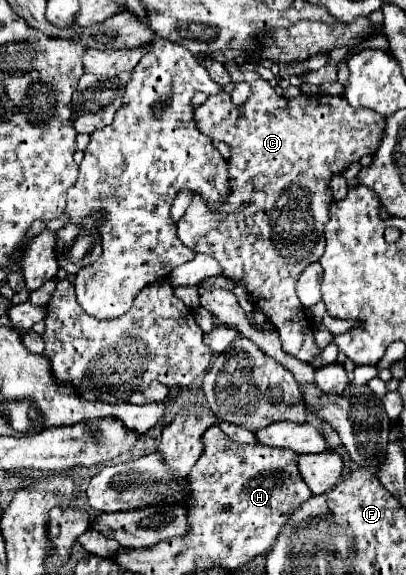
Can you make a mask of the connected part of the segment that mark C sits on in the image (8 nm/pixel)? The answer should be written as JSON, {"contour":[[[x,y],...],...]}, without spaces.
{"contour":[[[248,70],[248,82],[252,86],[252,94],[244,106],[232,106],[230,94],[220,92],[216,96],[208,96],[198,108],[194,108],[196,128],[210,140],[222,140],[232,148],[232,156],[228,160],[232,192],[216,210],[208,208],[204,198],[194,196],[186,214],[178,220],[178,238],[190,250],[212,256],[220,264],[224,278],[246,288],[256,310],[262,312],[280,332],[284,352],[310,364],[320,356],[322,348],[314,342],[314,326],[296,296],[296,280],[306,266],[318,262],[322,256],[324,222],[328,220],[328,206],[332,202],[332,176],[358,162],[362,156],[378,150],[384,132],[384,116],[372,110],[352,110],[352,106],[344,102],[344,96],[278,96],[274,88],[252,70]]]}

